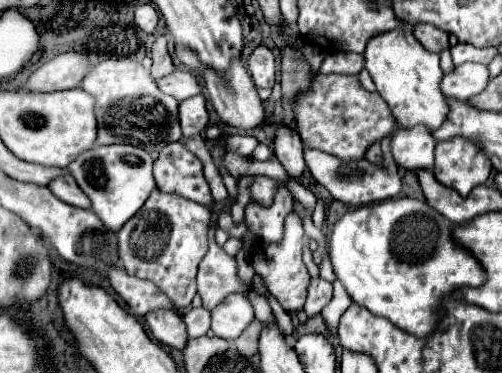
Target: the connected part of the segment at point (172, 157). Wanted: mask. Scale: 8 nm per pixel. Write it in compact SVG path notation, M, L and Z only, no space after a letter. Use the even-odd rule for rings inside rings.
M171 143L161 149L153 165L153 175L165 193L179 193L201 205L213 203L201 161L181 143Z

